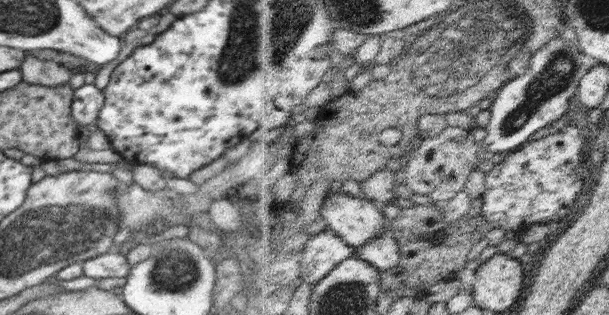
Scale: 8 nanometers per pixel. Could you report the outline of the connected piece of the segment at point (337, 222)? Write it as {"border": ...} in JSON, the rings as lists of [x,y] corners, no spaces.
{"border":[[[336,188],[335,192],[327,196],[321,207],[321,214],[328,227],[359,250],[367,242],[379,239],[391,222],[378,203],[366,195],[353,197]]]}

